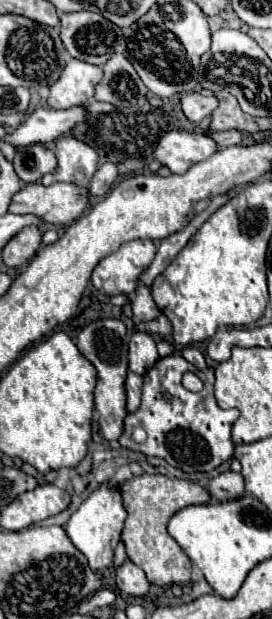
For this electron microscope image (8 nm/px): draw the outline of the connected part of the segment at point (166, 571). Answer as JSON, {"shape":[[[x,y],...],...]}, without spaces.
{"shape":[[[143,473],[139,477],[131,477],[123,483],[117,483],[117,489],[123,497],[123,505],[127,511],[127,521],[121,533],[121,541],[127,549],[127,559],[141,567],[153,585],[183,585],[191,581],[191,559],[183,553],[173,537],[167,533],[167,521],[173,513],[183,507],[207,503],[211,497],[205,487],[185,481],[185,479],[171,479],[165,475],[149,475]]]}

